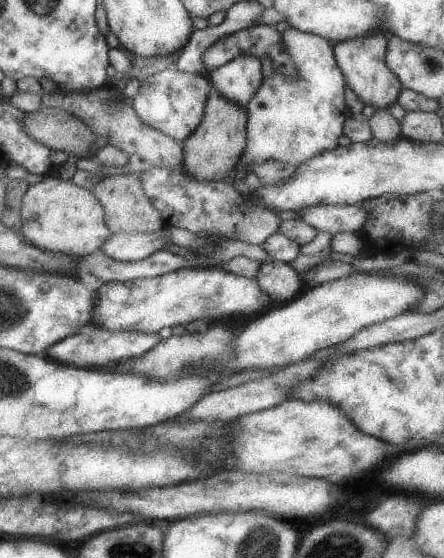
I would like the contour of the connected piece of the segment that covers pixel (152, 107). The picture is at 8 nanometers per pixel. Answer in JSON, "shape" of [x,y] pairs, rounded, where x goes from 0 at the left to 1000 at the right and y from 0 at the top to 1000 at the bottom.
{"shape":[[[385,109],[367,127],[315,143],[313,163],[295,176],[295,186],[318,220],[381,242],[383,247],[412,253],[453,220],[475,154],[464,134],[403,127],[394,109]]]}

